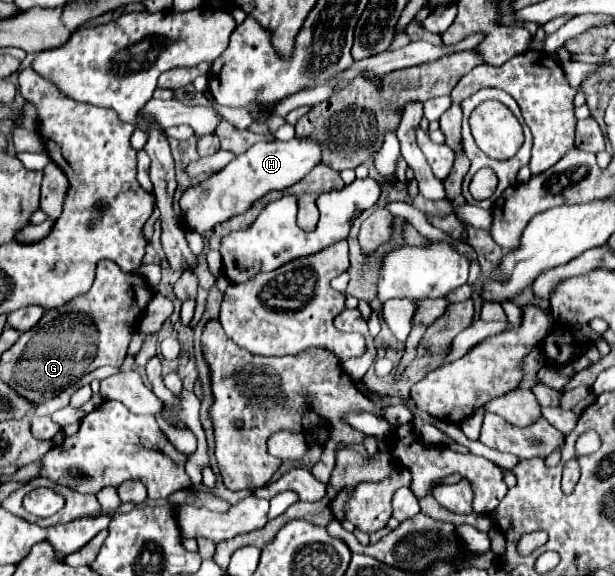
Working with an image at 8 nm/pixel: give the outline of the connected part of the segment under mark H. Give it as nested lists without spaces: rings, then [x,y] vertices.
[[[291,139],[287,143],[259,141],[219,173],[183,191],[179,199],[181,225],[197,233],[211,231],[219,221],[223,223],[233,215],[245,213],[255,201],[259,201],[269,191],[287,189],[293,183],[301,181],[319,161],[321,161],[321,149],[313,139]]]

